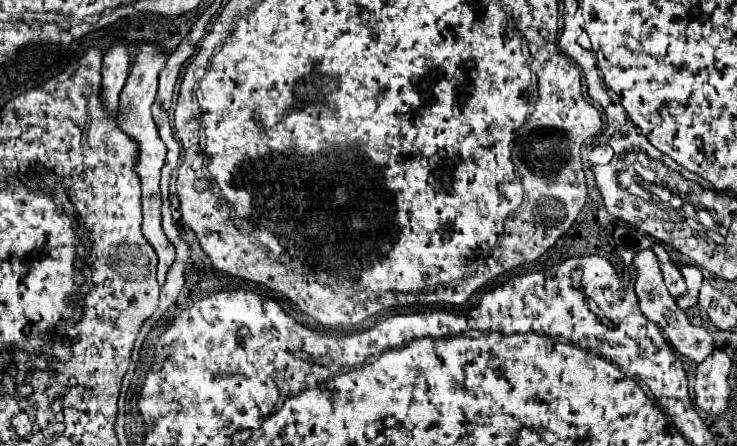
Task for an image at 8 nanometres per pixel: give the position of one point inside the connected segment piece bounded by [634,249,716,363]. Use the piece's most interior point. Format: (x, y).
(655, 302)

